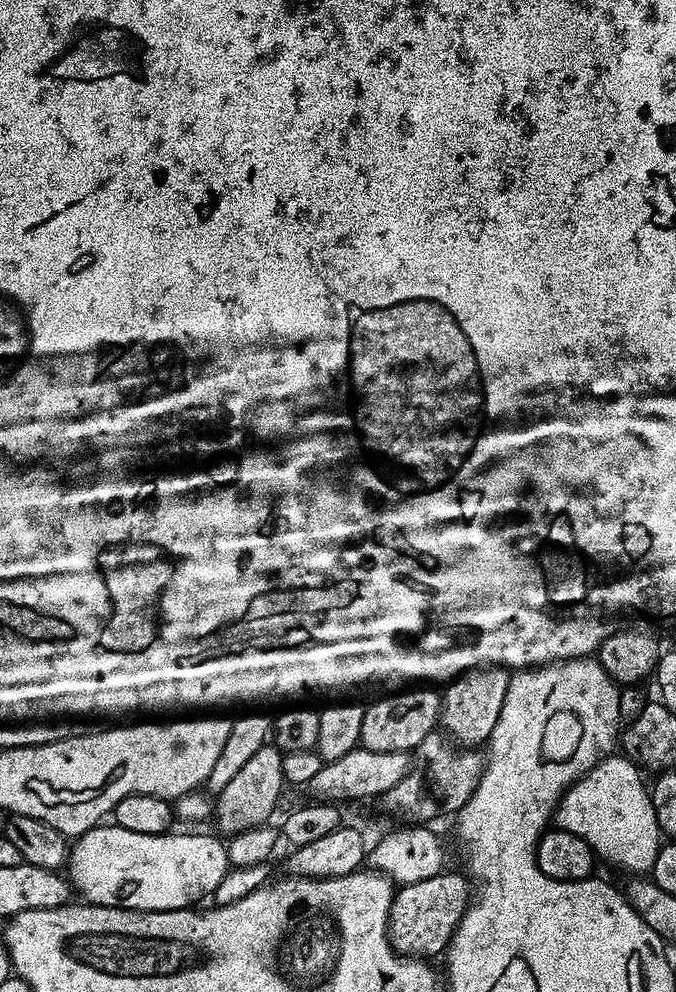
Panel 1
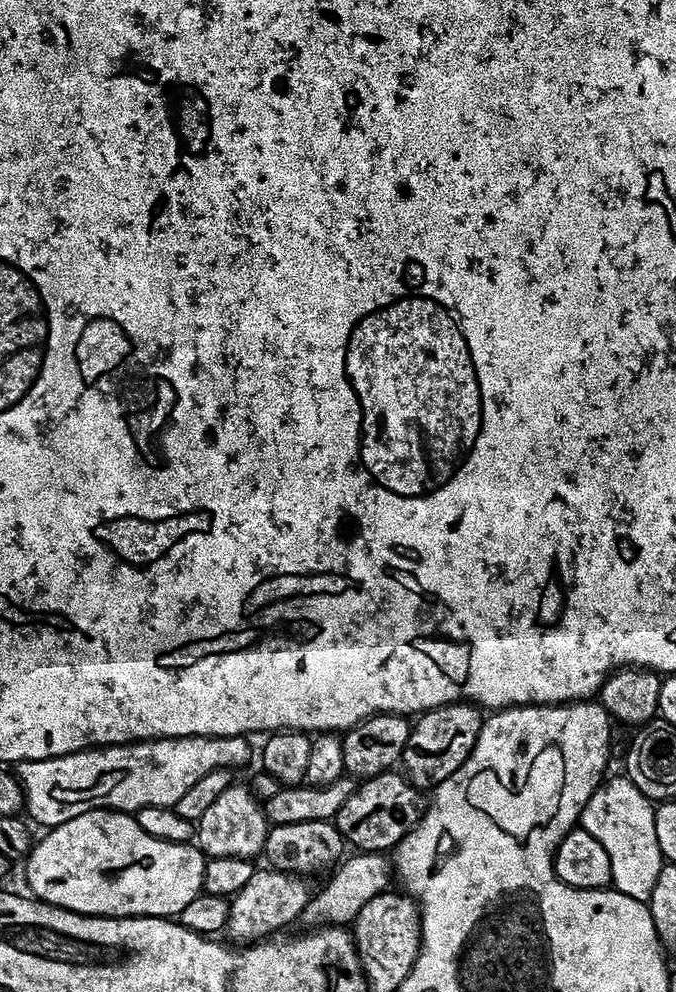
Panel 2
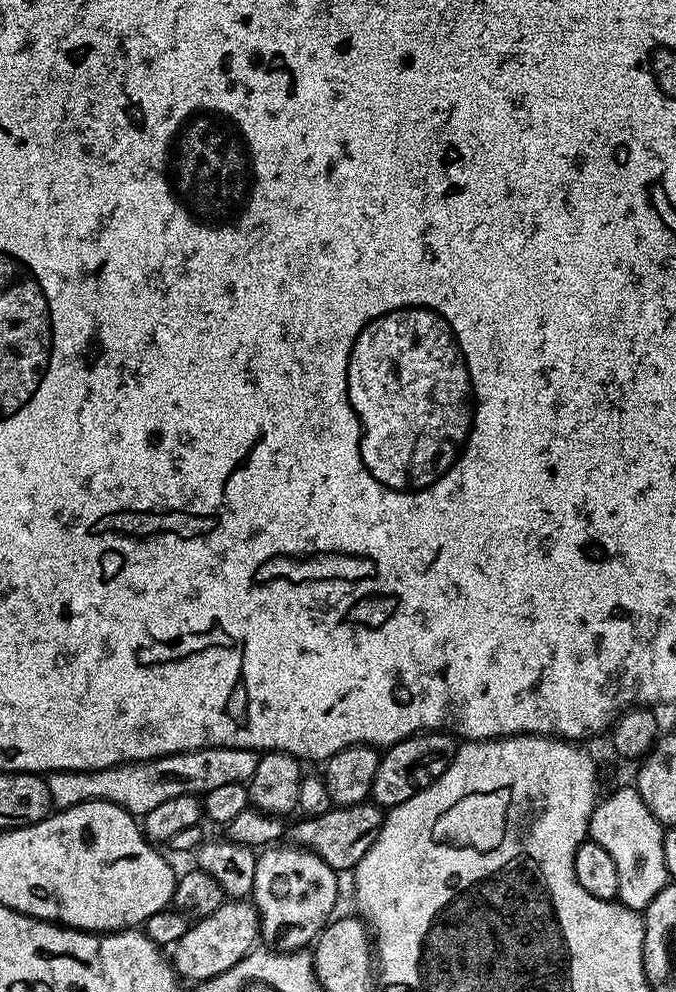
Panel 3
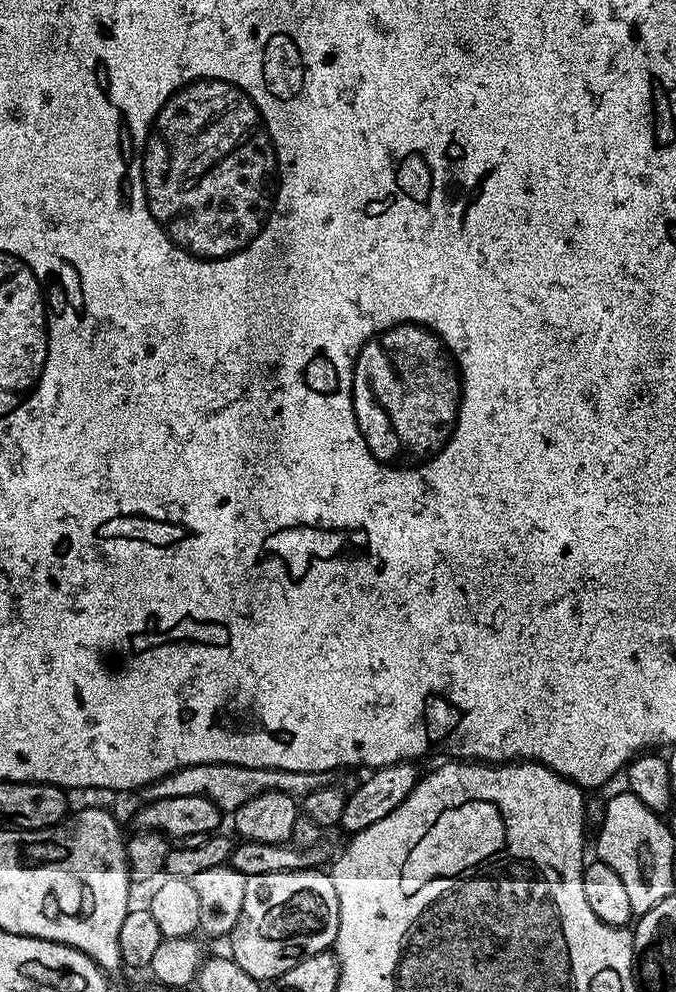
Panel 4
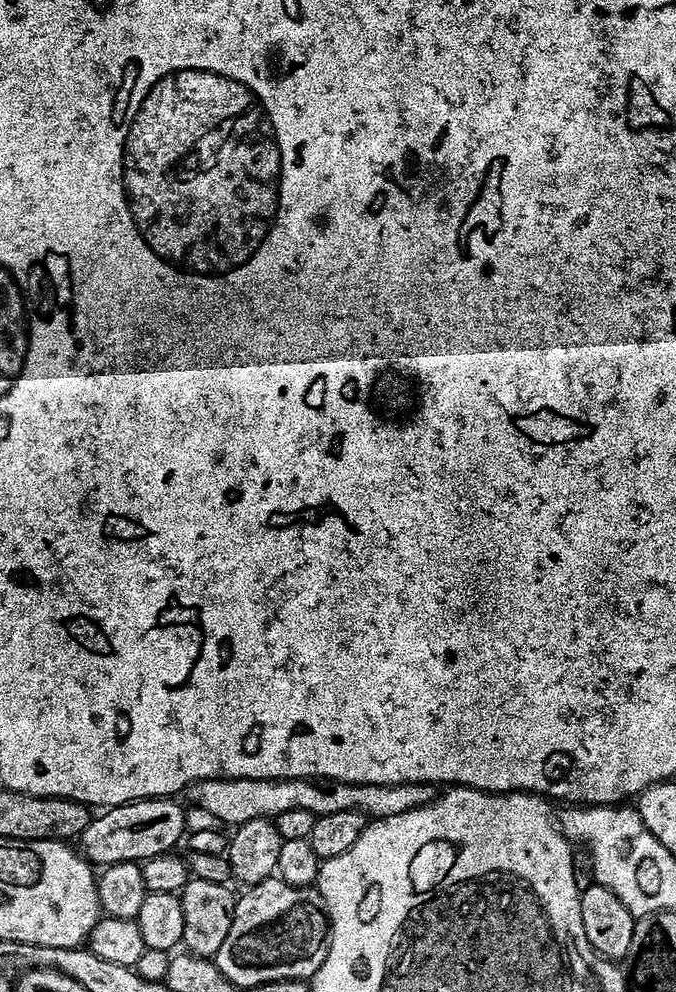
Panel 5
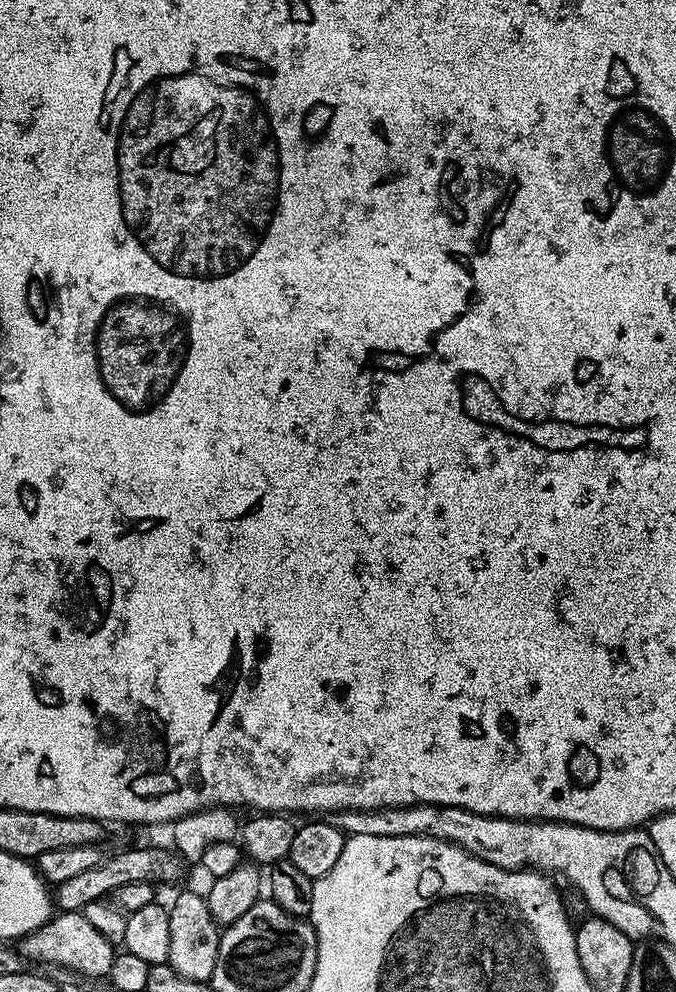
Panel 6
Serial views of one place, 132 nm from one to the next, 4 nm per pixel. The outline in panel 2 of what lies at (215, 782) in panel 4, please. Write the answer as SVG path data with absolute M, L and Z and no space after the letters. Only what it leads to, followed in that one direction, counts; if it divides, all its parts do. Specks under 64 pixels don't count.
M179 736L169 740L141 740L138 744L113 744L110 748L85 748L82 752L71 752L58 758L24 760L22 763L15 765L14 772L24 788L24 808L26 812L29 812L38 823L44 824L45 829L49 829L62 822L70 822L70 818L78 818L78 814L86 814L95 808L111 808L114 812L127 812L129 814L135 814L140 808L144 807L171 809L178 802L178 798L182 798L182 794L186 794L186 790L190 790L190 786L194 786L194 782L198 782L198 778L210 774L215 768L236 770L239 764L246 763L248 760L248 743L250 743L250 740L247 736Z

